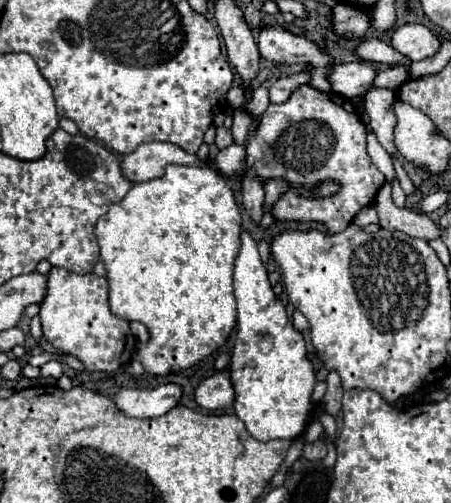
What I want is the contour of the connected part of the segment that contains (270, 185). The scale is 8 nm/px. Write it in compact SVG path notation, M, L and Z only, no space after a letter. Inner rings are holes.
M271 178L269 182L263 182L263 188L265 188L265 204L263 204L263 220L261 220L261 226L263 228L269 228L273 224L273 216L271 216L271 208L273 204L285 194L291 190L291 184L285 182L283 178Z

